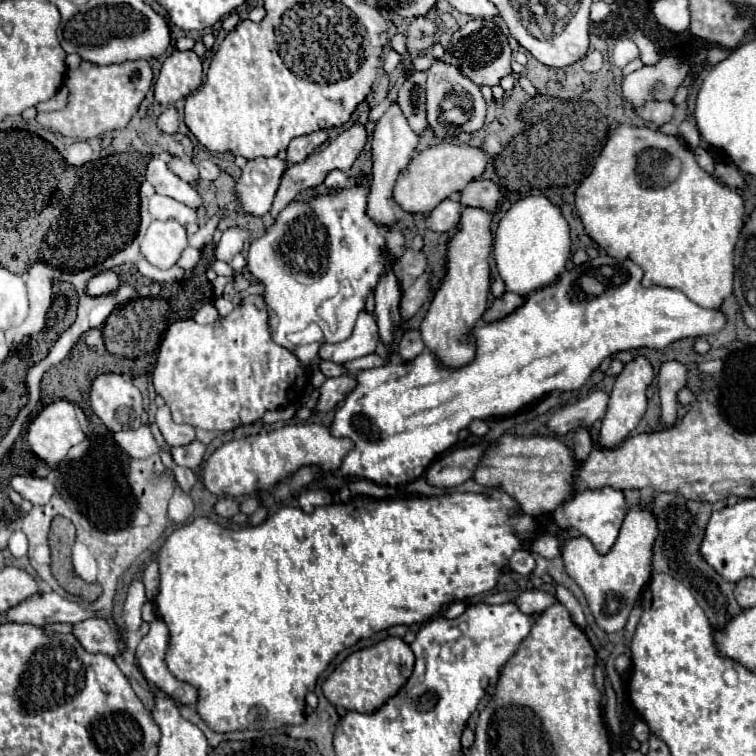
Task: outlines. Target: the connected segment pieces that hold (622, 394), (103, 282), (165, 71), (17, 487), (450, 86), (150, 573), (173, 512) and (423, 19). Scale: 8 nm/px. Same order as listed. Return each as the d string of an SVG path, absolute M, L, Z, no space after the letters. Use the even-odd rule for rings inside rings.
M637 356L633 362L625 364L623 372L615 380L615 386L613 386L613 392L611 392L611 398L609 398L609 406L607 406L607 414L603 416L603 426L601 426L601 432L599 432L599 446L601 448L605 448L605 450L617 448L627 438L627 434L631 430L635 430L635 426L639 424L641 416L647 410L645 390L651 384L651 380L653 380L653 368L651 368L647 358Z
M101 272L97 276L93 276L87 284L87 294L89 296L101 296L101 294L109 294L115 292L121 286L121 280L115 272Z
M175 50L161 66L161 72L155 82L155 102L161 106L175 104L185 98L189 92L197 90L203 78L199 56L189 52Z
M15 476L11 480L11 488L35 506L45 506L55 492L55 486L49 480L33 476Z
M433 60L431 68L427 70L425 94L427 94L427 120L437 138L453 138L459 132L471 134L471 132L483 128L485 114L487 114L485 98L483 98L479 86L475 82L471 82L467 76L463 76L453 64L447 64L443 60ZM457 110L465 114L465 122L449 120L449 114L457 112Z
M151 560L145 570L143 570L143 584L145 584L145 590L147 590L147 598L153 600L155 594L157 594L157 588L159 588L159 566L155 560Z
M175 482L175 492L171 496L171 502L169 502L169 518L175 522L175 524L183 524L193 512L193 502L189 498L187 492L183 492L179 488L179 484Z
M417 16L407 32L407 46L413 56L431 48L439 40L439 28L427 16Z

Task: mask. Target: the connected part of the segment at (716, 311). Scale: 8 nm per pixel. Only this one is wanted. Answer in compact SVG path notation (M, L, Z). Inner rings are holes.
M599 254L597 258L577 266L577 270L573 268L563 272L551 286L529 294L525 304L507 318L475 326L473 336L477 340L477 356L471 364L459 370L443 368L427 350L407 364L391 360L381 368L361 370L357 374L359 386L345 398L329 426L333 436L349 438L355 446L331 474L343 478L365 478L385 486L409 484L421 478L425 468L457 442L459 430L467 428L471 420L513 416L553 390L577 390L605 358L617 352L639 348L659 350L675 340L717 334L725 328L727 318L721 308L701 308L681 290L659 286L645 288L641 278L643 270L635 262Z

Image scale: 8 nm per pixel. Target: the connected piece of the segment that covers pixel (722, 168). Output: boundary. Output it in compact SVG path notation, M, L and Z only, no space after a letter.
M715 164L715 178L719 178L723 184L731 188L743 188L743 176L735 164Z

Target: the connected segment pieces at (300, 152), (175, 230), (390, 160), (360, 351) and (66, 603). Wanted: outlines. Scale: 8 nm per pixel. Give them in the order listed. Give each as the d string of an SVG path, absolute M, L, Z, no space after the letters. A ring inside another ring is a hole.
M319 130L307 136L299 136L295 138L289 148L287 148L287 162L295 164L295 162L303 162L311 152L315 152L321 144L325 144L329 140L329 130Z
M175 220L151 222L147 236L141 242L143 256L153 266L165 266L165 268L171 268L185 248L187 248L185 226Z
M393 102L385 114L377 120L375 132L373 132L373 172L371 172L371 192L369 192L369 208L367 212L371 218L379 224L391 226L395 222L395 210L393 210L393 186L397 182L399 172L411 162L415 148L417 148L419 136L409 128L405 116L399 110L399 104Z
M361 312L355 324L353 334L339 342L339 344L323 344L319 348L319 358L321 360L331 360L337 364L373 354L379 344L379 332L377 332L377 322L369 312Z
M43 592L39 594L39 598L29 598L27 602L23 602L23 606L15 606L15 610L7 610L5 616L9 622L47 626L53 622L77 624L95 616L95 612L55 592Z

